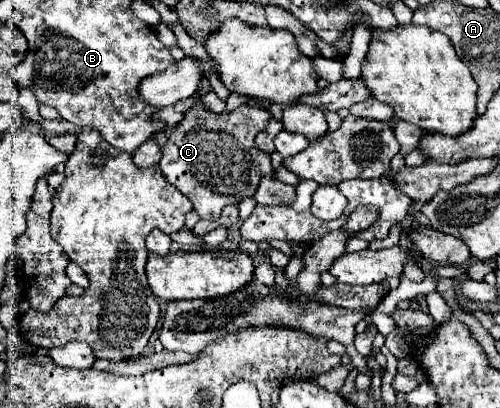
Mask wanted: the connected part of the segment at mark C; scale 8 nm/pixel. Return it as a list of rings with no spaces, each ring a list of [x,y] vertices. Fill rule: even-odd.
[[[201,93],[193,101],[195,105],[181,123],[151,137],[163,151],[159,169],[165,179],[193,203],[201,219],[217,219],[223,207],[239,205],[245,197],[253,197],[261,177],[275,177],[271,155],[255,145],[255,135],[267,127],[271,115],[267,109],[249,105],[241,105],[231,113],[213,113],[205,109]]]

